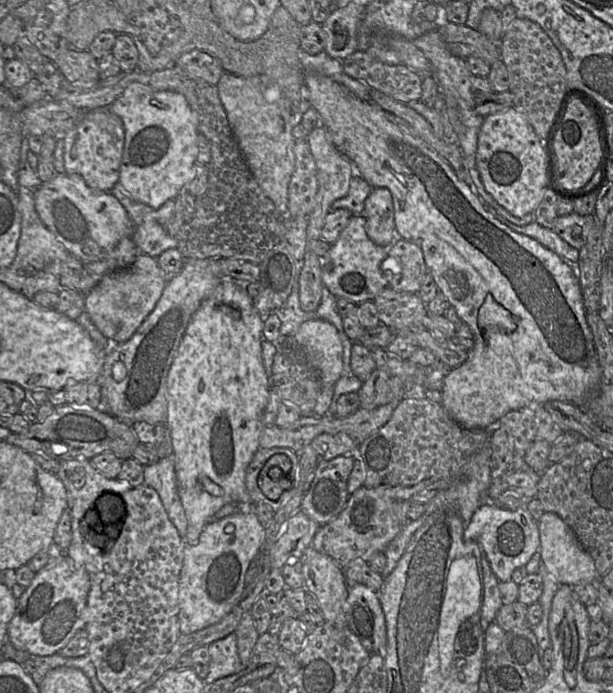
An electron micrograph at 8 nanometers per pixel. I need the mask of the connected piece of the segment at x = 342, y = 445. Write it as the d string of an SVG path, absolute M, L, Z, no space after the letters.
M344 432L322 433L309 444L316 455L317 463L332 460L338 456L355 453L361 442Z

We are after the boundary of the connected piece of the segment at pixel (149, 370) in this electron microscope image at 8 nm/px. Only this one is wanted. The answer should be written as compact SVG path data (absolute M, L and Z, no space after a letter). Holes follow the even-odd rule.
M187 259L180 272L165 284L154 309L134 334L126 342L110 343L105 351L99 379L101 408L104 411L128 424L146 421L165 425L165 394L170 366L193 315L222 279L210 270L211 261L212 259ZM115 362L121 362L125 366L125 374L120 381L115 381L112 377Z

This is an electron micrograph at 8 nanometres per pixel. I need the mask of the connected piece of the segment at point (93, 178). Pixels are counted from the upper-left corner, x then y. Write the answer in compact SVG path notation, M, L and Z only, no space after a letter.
M99 107L84 112L73 128L56 137L63 139L65 173L80 175L95 191L110 192L119 180L125 140L122 120L108 107Z

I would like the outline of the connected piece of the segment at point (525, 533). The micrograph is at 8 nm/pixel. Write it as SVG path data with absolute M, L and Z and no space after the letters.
M495 502L483 503L473 513L463 537L465 541L474 541L480 546L499 582L512 580L513 571L525 566L540 545L538 522L532 518L526 505L511 511L502 509Z

